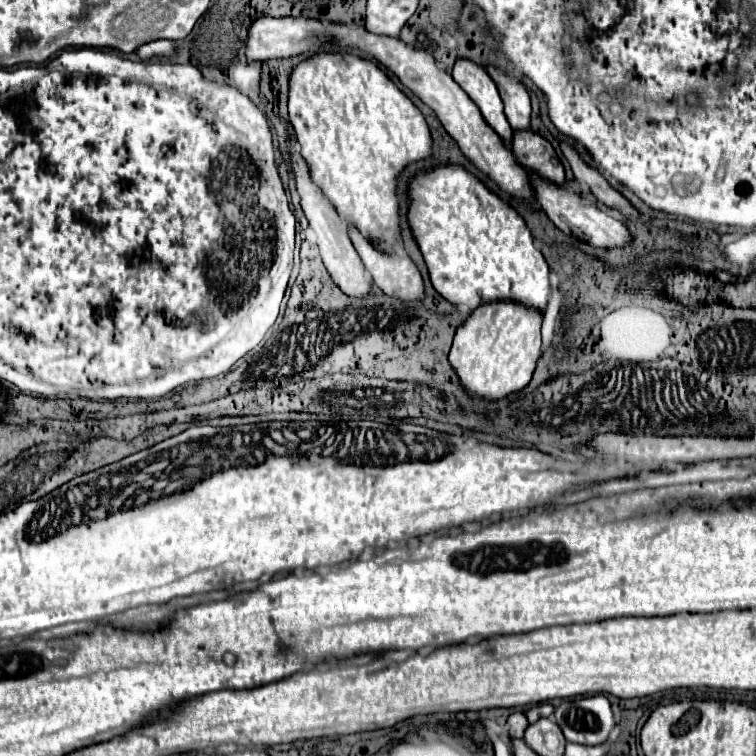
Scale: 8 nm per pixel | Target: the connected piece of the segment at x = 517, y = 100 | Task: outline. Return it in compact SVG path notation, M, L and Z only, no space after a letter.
M488 68L488 74L498 86L500 98L504 102L504 114L512 130L530 130L532 106L530 106L530 94L526 92L526 88L502 70Z

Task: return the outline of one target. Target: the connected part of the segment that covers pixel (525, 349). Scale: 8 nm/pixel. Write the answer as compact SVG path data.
M492 302L484 304L478 310L470 314L470 318L456 330L454 344L450 350L450 366L456 372L462 390L470 396L470 400L482 400L482 402L498 402L506 396L522 390L528 386L532 372L536 368L536 358L540 356L540 324L542 316L536 310L528 310L524 306L518 306L514 302Z

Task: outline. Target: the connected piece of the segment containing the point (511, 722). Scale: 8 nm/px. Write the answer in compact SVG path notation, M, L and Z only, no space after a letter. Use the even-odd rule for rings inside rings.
M514 712L508 716L508 730L510 730L512 738L522 738L526 726L528 726L528 720L522 712Z

